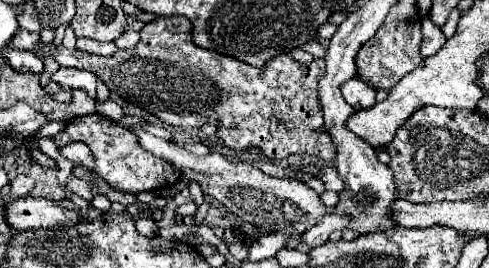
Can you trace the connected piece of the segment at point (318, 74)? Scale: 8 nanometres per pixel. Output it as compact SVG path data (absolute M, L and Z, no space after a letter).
M166 16L144 24L140 42L134 48L116 50L112 56L94 56L64 46L54 48L52 44L42 46L38 56L54 56L60 66L94 72L110 92L140 106L168 126L190 130L216 124L220 146L236 154L254 146L270 160L288 156L334 160L330 138L318 132L324 126L318 102L318 84L326 73L324 60L300 64L292 56L282 54L270 60L266 68L254 68L196 46L190 32L192 24L184 16Z

